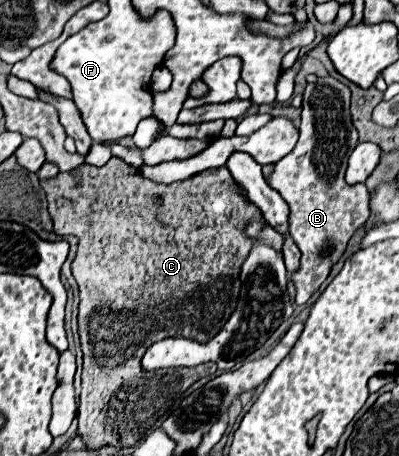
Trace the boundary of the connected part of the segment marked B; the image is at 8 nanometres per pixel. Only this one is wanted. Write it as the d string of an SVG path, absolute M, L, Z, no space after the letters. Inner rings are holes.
M331 76L307 84L303 94L299 142L275 164L275 170L267 180L269 186L289 204L289 234L301 250L301 268L291 274L291 280L297 286L297 304L305 304L319 290L333 264L337 264L345 252L355 230L369 216L367 186L351 186L345 182L347 158L359 142L359 132L353 126L349 104L351 90Z

